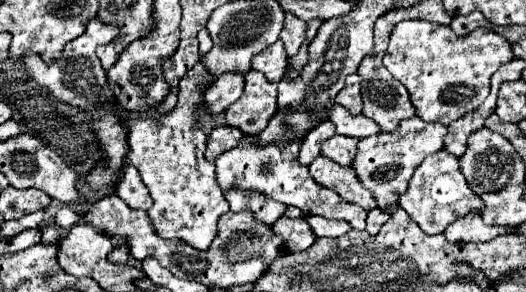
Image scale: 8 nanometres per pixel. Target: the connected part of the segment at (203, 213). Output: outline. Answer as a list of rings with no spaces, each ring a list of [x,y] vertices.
[[[199,61],[183,79],[179,85],[179,99],[173,111],[169,111],[167,115],[161,117],[139,117],[133,121],[131,129],[129,129],[129,163],[137,167],[137,171],[141,173],[143,183],[147,185],[151,197],[153,197],[153,207],[147,211],[151,217],[151,223],[157,231],[157,235],[161,235],[163,239],[181,239],[185,243],[191,243],[199,249],[207,249],[211,245],[213,235],[217,233],[217,219],[219,215],[223,215],[225,211],[229,211],[229,203],[223,197],[223,191],[217,185],[215,179],[215,163],[205,159],[205,143],[207,143],[207,135],[201,129],[199,123],[199,113],[197,109],[203,107],[203,99],[205,99],[205,85],[207,79],[211,79],[209,69]]]

